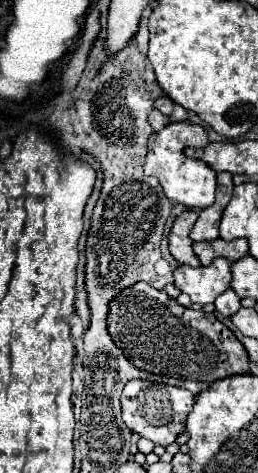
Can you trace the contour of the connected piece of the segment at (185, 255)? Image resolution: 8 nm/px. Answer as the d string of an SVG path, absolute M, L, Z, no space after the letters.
M187 209L175 219L175 223L173 223L171 231L169 231L169 253L175 257L177 263L191 265L191 267L199 267L201 265L197 255L191 249L193 241L189 237L195 221L197 221L197 213L193 209Z

